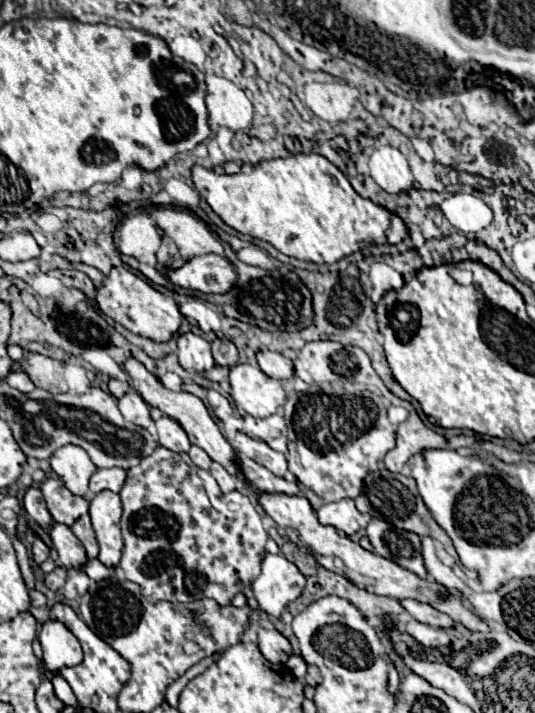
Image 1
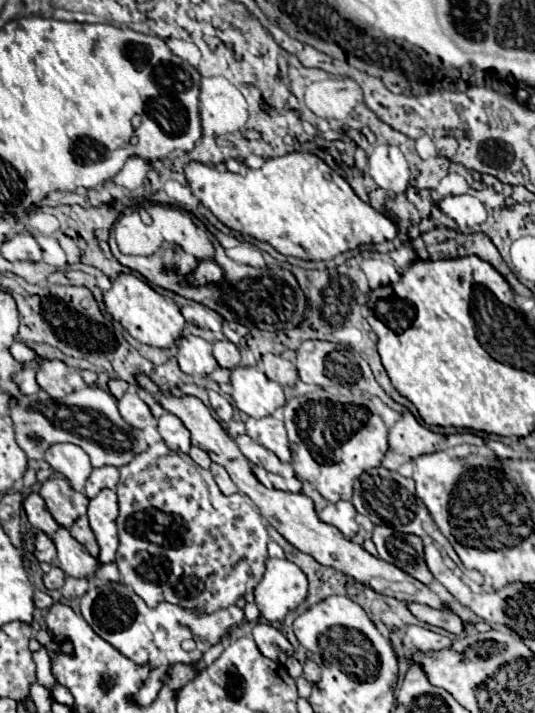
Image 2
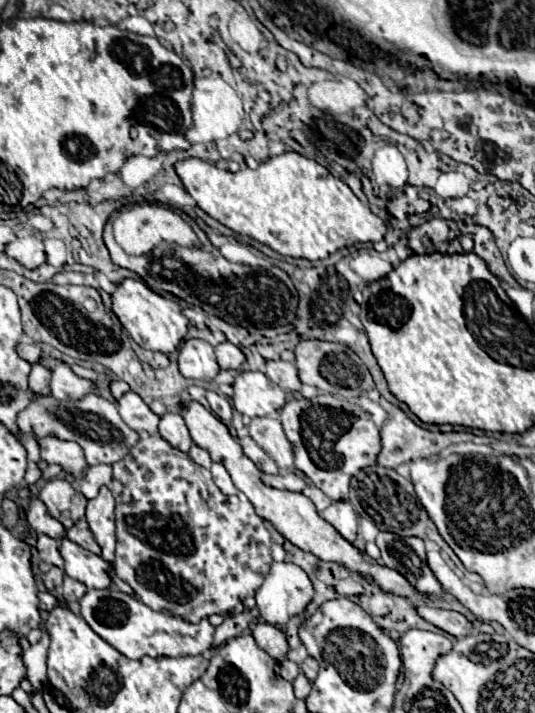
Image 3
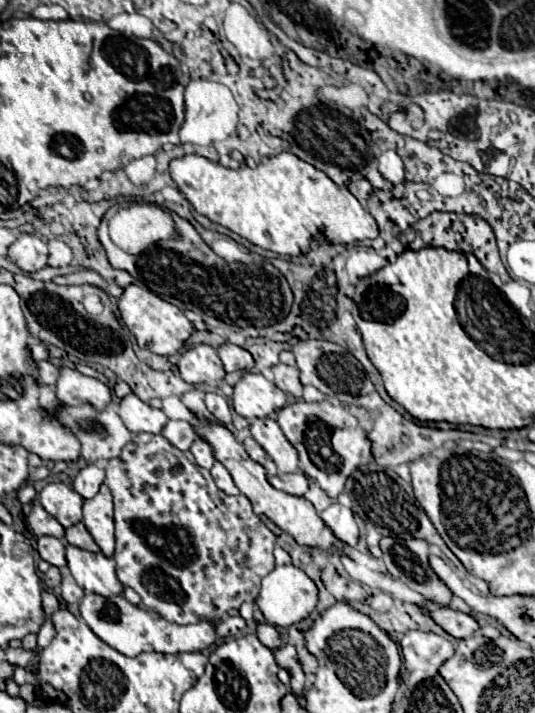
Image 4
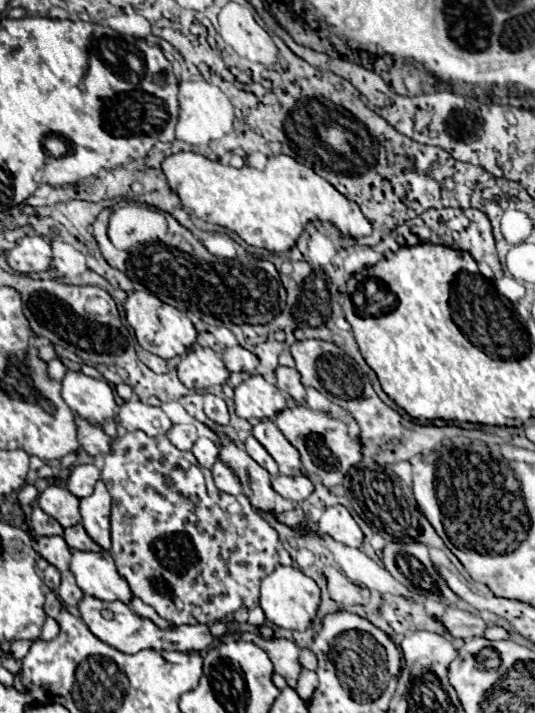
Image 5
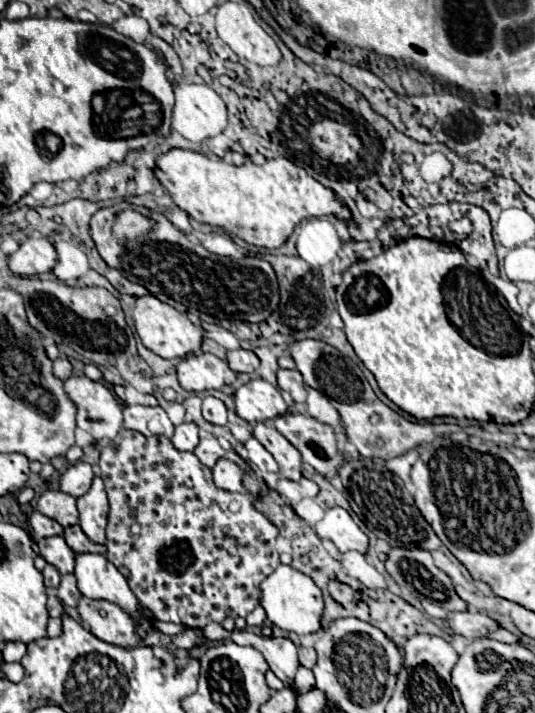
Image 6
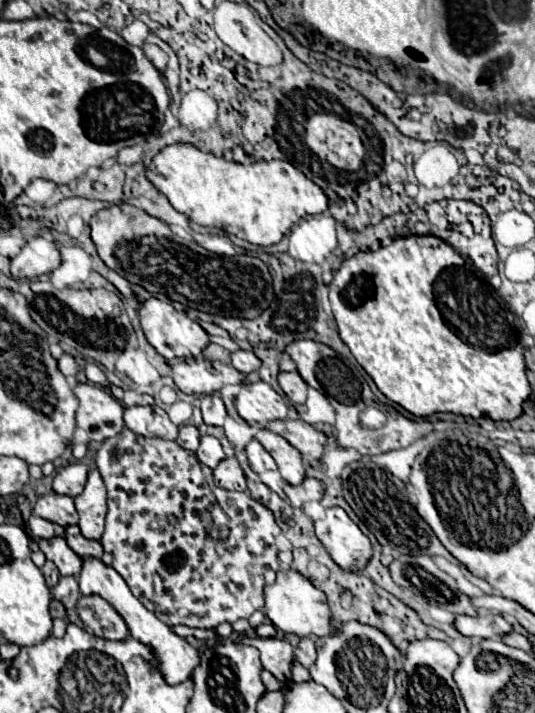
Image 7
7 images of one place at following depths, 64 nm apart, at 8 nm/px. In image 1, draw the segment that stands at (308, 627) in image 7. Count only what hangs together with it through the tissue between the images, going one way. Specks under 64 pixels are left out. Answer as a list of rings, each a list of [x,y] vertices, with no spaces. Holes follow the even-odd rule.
[[[268,552],[262,560],[260,576],[252,580],[252,590],[264,612],[280,616],[280,612],[300,596],[304,584],[306,578],[290,560],[282,554]]]

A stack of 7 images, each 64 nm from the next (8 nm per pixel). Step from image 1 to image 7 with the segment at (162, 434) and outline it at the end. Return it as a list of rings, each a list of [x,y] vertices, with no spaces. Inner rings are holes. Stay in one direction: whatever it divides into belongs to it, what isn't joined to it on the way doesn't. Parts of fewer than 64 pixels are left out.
[[[186,424],[186,426],[180,426],[178,428],[178,438],[176,438],[176,444],[182,446],[184,450],[196,450],[198,448],[198,442],[200,442],[200,432],[196,426],[192,424]]]

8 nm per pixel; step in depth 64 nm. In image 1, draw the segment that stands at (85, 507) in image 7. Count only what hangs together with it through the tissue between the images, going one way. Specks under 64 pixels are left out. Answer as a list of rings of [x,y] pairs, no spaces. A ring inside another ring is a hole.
[[[104,490],[92,498],[90,518],[100,544],[98,560],[108,568],[116,568],[120,564],[120,556],[124,550],[120,516],[122,516],[122,502],[118,494]]]

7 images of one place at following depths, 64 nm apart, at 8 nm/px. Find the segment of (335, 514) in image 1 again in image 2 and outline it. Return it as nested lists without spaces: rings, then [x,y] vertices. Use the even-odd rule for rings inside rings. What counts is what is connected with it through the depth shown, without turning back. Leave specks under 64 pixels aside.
[[[340,500],[336,504],[328,504],[320,514],[318,518],[326,524],[332,524],[336,526],[346,538],[352,538],[356,532],[358,532],[358,524],[356,524],[356,508],[352,506],[352,502],[346,502],[346,500]]]

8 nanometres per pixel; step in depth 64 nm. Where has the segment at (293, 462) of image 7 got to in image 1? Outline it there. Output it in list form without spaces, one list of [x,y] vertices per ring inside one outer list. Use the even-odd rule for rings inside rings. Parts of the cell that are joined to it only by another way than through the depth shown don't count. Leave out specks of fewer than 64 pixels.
[[[274,414],[268,418],[252,418],[252,416],[244,416],[244,434],[248,434],[250,438],[260,438],[264,440],[270,448],[286,454],[286,424],[284,418]]]

